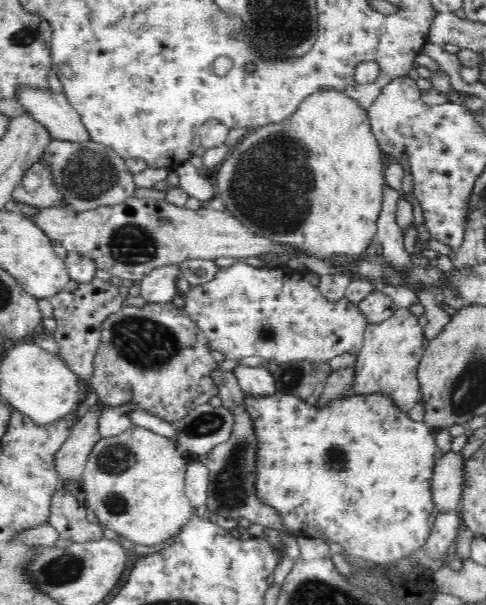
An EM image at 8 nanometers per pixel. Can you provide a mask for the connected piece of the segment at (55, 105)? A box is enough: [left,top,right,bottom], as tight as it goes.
[20,87,93,145]

